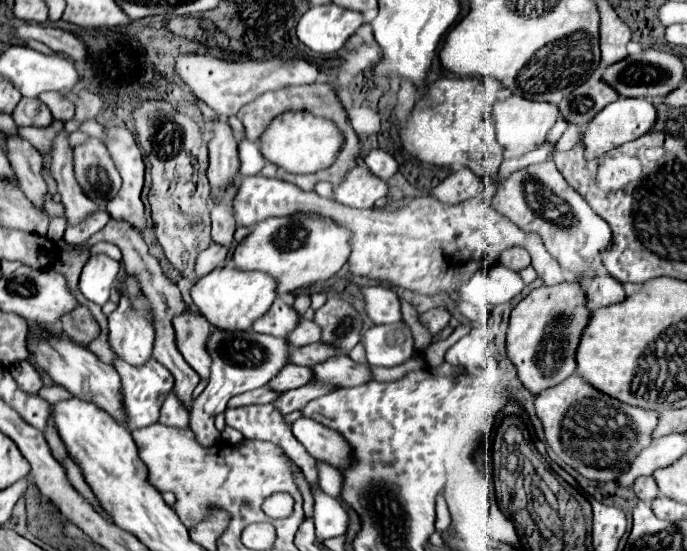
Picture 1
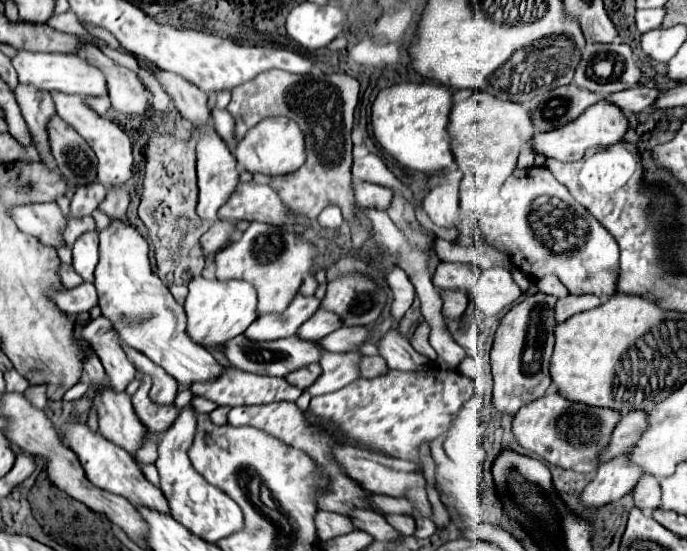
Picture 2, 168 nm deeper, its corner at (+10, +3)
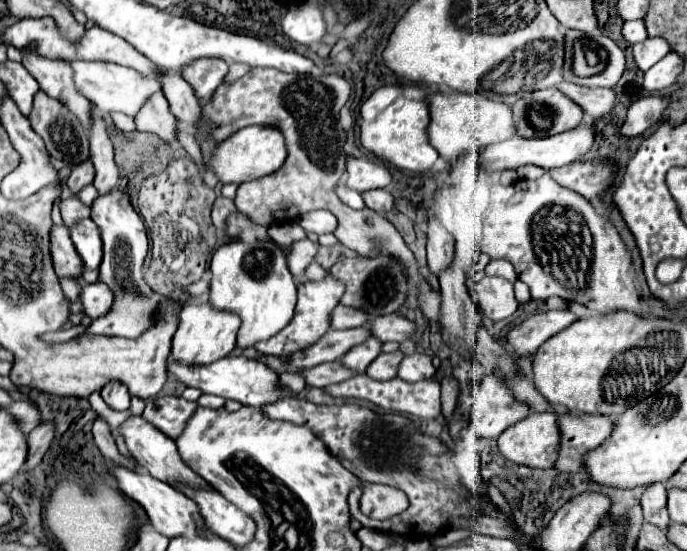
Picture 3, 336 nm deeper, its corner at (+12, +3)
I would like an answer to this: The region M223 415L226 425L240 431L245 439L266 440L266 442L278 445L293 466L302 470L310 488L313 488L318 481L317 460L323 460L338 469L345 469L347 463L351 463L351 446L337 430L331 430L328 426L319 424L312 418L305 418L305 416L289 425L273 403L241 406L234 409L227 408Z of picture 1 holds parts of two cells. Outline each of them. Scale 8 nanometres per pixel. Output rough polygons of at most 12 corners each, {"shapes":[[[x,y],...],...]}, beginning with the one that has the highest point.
{"shapes":[[[273,403],[227,408],[226,425],[245,439],[278,445],[317,483],[317,459],[298,443]],[[302,416],[292,433],[310,456],[338,469],[351,446],[337,430]]]}

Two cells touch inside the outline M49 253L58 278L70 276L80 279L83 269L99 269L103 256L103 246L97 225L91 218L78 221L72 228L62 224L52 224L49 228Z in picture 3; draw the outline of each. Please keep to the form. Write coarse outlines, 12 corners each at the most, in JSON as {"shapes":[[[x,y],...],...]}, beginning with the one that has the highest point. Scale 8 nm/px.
{"shapes":[[[82,219],[69,230],[83,268],[99,269],[97,225]],[[66,225],[49,228],[49,253],[58,278],[81,278],[83,264]]]}

